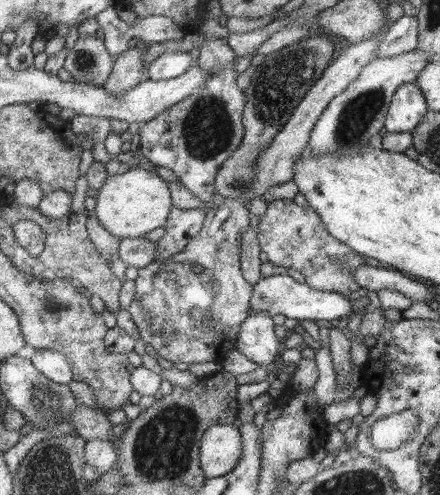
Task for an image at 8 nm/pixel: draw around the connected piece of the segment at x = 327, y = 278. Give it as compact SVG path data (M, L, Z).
M278 199L267 203L267 209L259 216L257 235L262 252L266 252L268 260L276 266L292 269L302 273L306 278L308 287L322 292L338 292L342 295L350 295L358 291L361 287L354 281L354 272L359 266L366 265L362 254L352 250L350 246L332 236L325 229L325 224L319 218L317 212L312 207L302 207L294 200Z

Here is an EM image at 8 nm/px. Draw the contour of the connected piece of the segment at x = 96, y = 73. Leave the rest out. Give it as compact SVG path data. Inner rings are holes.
M85 36L76 41L63 67L71 75L71 83L101 87L112 74L114 63L103 40Z

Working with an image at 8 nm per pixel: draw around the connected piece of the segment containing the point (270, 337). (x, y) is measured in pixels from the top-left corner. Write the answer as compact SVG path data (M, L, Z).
M252 314L241 328L237 346L238 351L260 367L272 364L282 352L273 318L268 314Z

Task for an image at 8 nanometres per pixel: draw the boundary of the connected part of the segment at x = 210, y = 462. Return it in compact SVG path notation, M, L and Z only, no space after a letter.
M214 424L206 431L200 448L205 478L218 478L233 470L244 454L244 439L237 425Z

